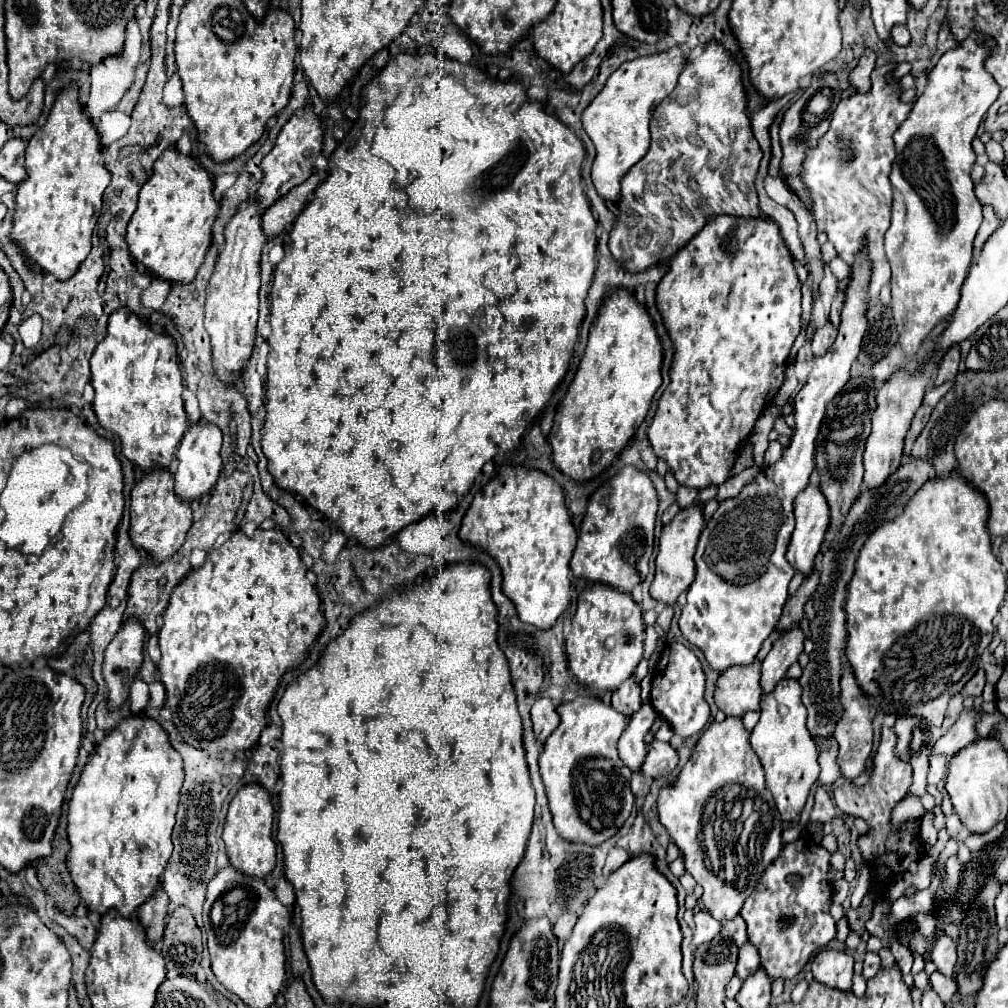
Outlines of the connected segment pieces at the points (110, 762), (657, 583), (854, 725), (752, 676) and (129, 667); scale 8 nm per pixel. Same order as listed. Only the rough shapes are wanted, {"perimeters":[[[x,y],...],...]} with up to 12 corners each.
{"perimeters":[[[129,715],[67,815],[89,913],[129,919],[173,851],[183,761]],[[689,507],[663,527],[655,601],[675,605],[695,579],[703,509]],[[845,657],[835,729],[837,765],[851,781],[873,747],[869,701]],[[761,663],[733,665],[715,683],[725,715],[759,709]],[[125,621],[105,649],[109,711],[129,699],[143,663],[145,629]]]}

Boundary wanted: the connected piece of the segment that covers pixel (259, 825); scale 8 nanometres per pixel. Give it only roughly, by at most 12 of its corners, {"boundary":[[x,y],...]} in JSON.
{"boundary":[[257,783],[229,803],[221,833],[237,871],[273,871],[273,805]]}

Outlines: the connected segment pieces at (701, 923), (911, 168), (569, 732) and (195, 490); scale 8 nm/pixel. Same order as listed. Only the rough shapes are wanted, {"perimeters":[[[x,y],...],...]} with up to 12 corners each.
{"perimeters":[[[707,911],[695,915],[693,943],[711,941],[721,923]],[[995,43],[947,51],[893,133],[903,351],[953,313],[983,221],[971,141]],[[595,697],[557,707],[539,771],[553,825],[601,845],[635,803],[627,719]],[[189,425],[175,495],[201,501],[221,471],[221,431]]]}

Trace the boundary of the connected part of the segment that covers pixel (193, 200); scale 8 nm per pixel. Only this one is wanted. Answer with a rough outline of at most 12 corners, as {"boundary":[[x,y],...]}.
{"boundary":[[171,147],[125,235],[155,277],[191,283],[219,203]]}

